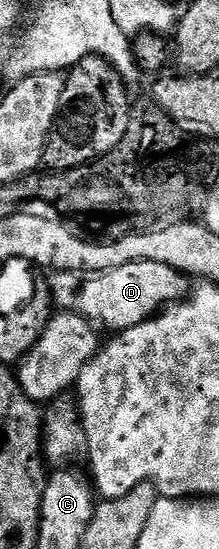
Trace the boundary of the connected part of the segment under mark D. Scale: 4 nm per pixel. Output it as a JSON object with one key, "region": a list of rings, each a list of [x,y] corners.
{"region":[[[144,259],[108,271],[57,271],[50,277],[51,302],[60,312],[80,315],[100,328],[108,327],[111,333],[122,333],[146,323],[164,307],[178,303],[193,287],[192,280],[182,271],[161,261]]]}

